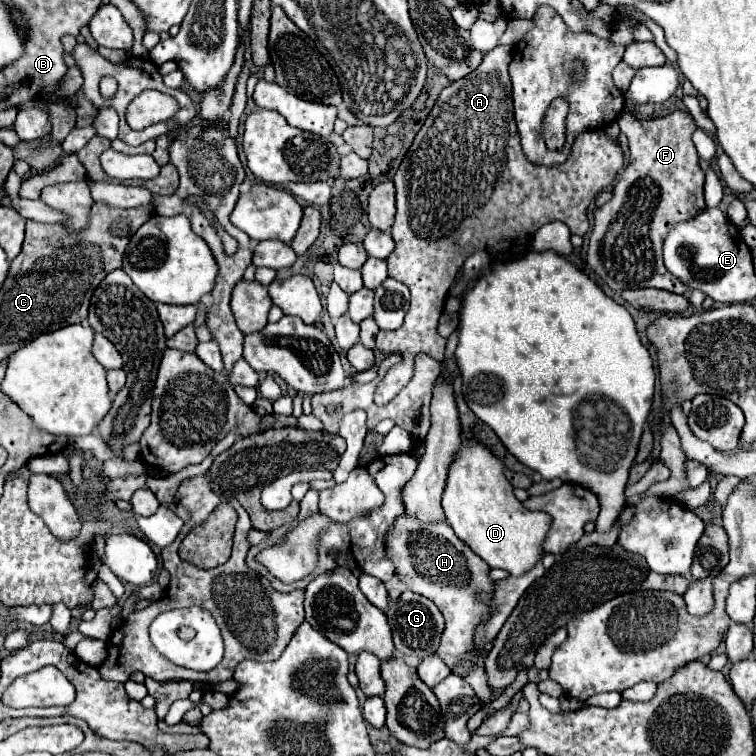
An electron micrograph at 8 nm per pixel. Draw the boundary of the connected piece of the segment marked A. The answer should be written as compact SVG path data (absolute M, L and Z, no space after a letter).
M496 46L484 56L476 72L446 86L392 178L396 184L396 218L390 234L396 242L396 248L386 258L388 276L406 284L412 298L404 324L398 330L378 332L376 348L384 354L428 354L430 358L442 362L446 340L436 332L436 324L444 312L448 290L454 284L454 278L464 260L474 250L488 250L494 254L494 260L502 262L514 260L530 248L528 242L532 240L534 232L554 220L564 222L572 234L584 236L590 228L586 216L588 206L606 186L616 180L616 174L622 166L622 150L604 130L582 132L574 140L568 160L556 166L532 164L524 156L520 148L520 136L514 128L506 138L506 122L512 120L512 104L508 102L508 98L512 98L512 82L508 76L510 60L510 48Z

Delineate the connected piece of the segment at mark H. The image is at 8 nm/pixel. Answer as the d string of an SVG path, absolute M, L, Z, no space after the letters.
M400 516L388 532L388 538L394 542L386 544L386 552L396 566L398 578L416 594L430 598L446 618L446 628L436 654L448 666L460 662L470 652L474 628L486 614L486 606L480 604L474 594L476 590L490 592L494 588L494 582L488 578L488 566L456 538L446 522L420 524L418 520Z

